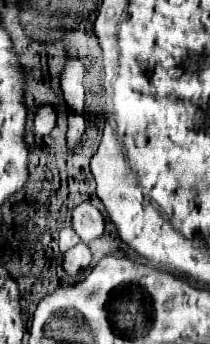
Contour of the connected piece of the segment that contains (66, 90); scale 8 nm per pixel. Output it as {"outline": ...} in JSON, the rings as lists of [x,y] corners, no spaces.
{"outline":[[[71,59],[71,61],[65,63],[65,69],[61,73],[61,89],[63,89],[63,95],[65,95],[65,103],[75,113],[83,113],[85,85],[79,83],[79,61]]]}

